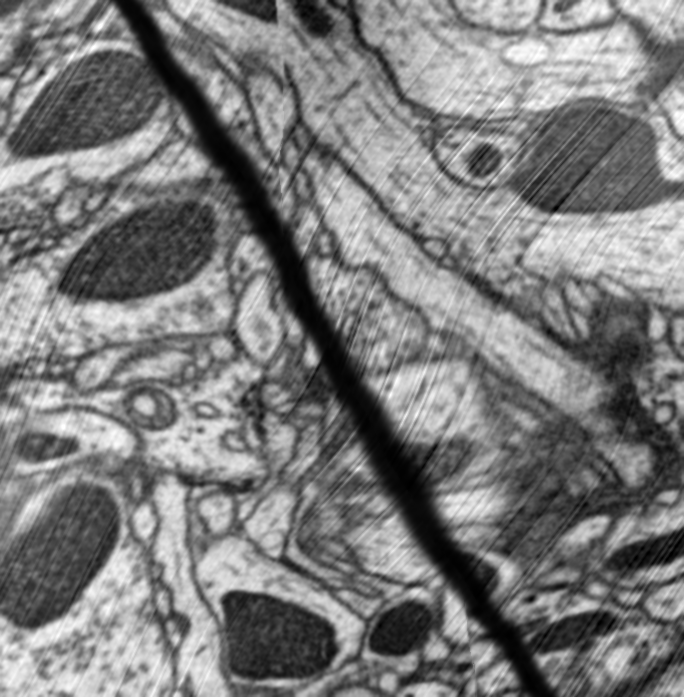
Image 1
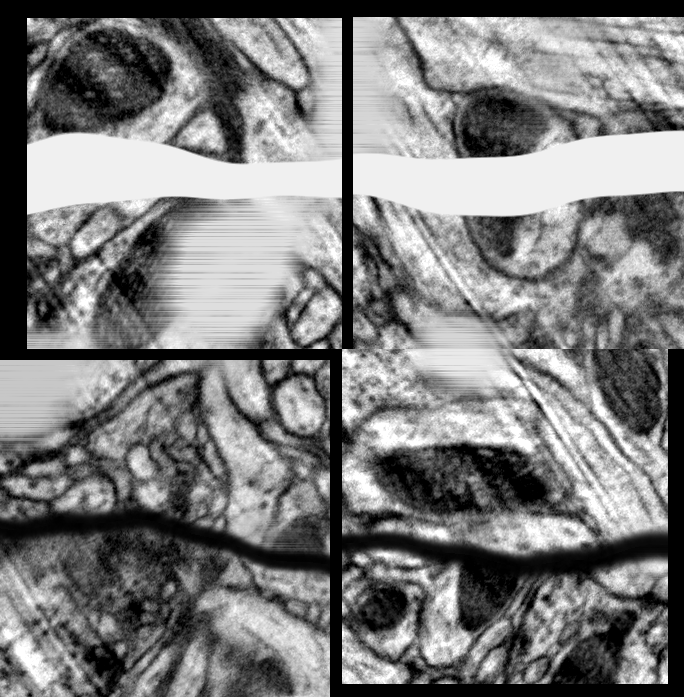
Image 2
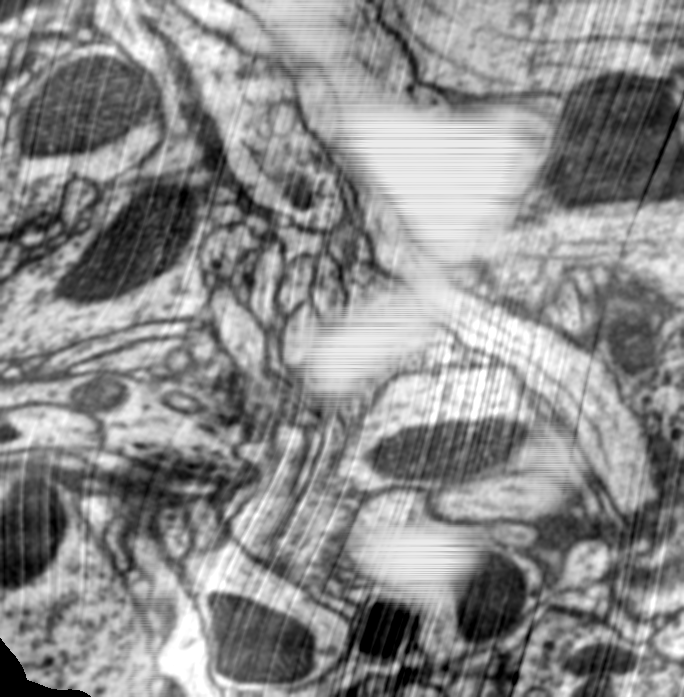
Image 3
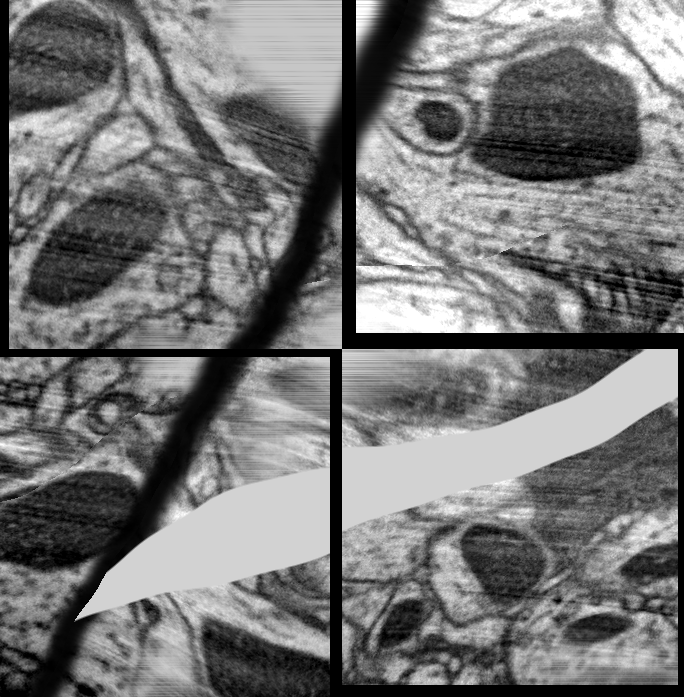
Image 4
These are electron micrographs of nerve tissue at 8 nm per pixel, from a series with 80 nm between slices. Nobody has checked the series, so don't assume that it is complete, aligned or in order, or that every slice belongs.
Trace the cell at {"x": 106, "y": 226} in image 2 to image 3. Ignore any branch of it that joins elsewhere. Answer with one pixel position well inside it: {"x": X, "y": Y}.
{"x": 82, "y": 195}

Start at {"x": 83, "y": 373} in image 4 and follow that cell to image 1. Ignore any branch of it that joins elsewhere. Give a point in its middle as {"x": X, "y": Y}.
{"x": 166, "y": 366}

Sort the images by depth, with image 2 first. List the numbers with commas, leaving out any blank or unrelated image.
2, 3, 1, 4

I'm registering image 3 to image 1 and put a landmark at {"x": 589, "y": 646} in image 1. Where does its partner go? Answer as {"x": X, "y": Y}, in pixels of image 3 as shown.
{"x": 603, "y": 680}

